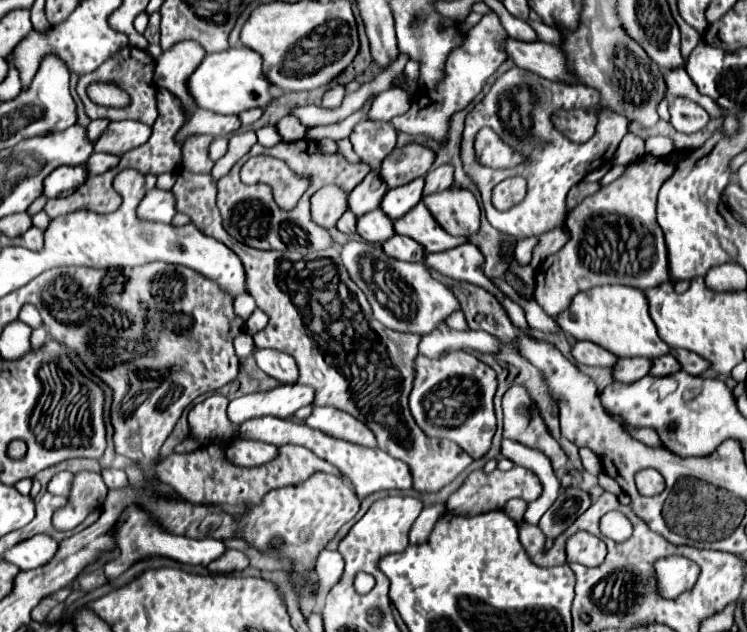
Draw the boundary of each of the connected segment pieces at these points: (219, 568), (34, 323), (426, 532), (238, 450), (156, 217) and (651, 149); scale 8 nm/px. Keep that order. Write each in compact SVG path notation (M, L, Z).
M227 549L225 553L216 558L216 562L208 564L208 572L236 572L236 570L244 570L248 566L247 556L238 550Z
M26 304L26 306L22 308L22 312L20 312L20 320L26 322L30 328L40 328L40 326L42 326L42 318L40 318L38 310L32 308L30 304Z
M434 504L430 508L424 508L410 530L410 544L424 544L444 512L446 512L446 506L442 506L442 504Z
M235 438L226 447L226 458L238 466L259 466L278 455L278 447L256 440Z
M152 188L144 196L144 200L138 206L138 216L152 222L172 222L176 216L176 200L174 194L168 190Z
M648 138L646 140L646 154L656 154L656 156L668 156L672 154L672 140L670 138Z

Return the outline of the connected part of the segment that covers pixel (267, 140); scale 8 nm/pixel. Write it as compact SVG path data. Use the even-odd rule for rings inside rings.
M264 126L256 132L257 141L262 144L262 146L273 147L280 142L280 136L278 136L278 130L276 126Z

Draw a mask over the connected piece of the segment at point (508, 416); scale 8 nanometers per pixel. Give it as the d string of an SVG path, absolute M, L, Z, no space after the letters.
M512 386L502 398L502 408L504 438L512 438L530 448L542 450L550 458L554 470L568 464L568 456L552 434L548 434L548 428L544 426L544 420L540 418L540 412L536 410L536 404L524 386Z

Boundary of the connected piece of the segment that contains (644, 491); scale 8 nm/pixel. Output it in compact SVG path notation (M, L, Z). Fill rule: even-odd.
M652 468L643 469L636 473L635 483L640 495L645 497L660 494L664 490L662 474ZM654 476L658 476L658 478L654 478Z

